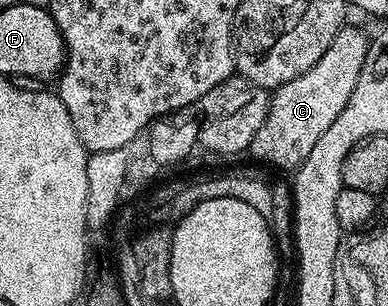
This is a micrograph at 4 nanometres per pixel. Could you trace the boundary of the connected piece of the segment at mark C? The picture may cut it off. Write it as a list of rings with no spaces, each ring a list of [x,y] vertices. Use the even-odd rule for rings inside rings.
[[[345,27],[333,43],[329,43],[329,51],[325,51],[305,75],[297,75],[297,79],[289,79],[289,83],[274,90],[270,94],[271,106],[265,115],[265,123],[261,123],[257,135],[253,135],[250,156],[279,169],[298,169],[309,151],[313,151],[317,139],[321,139],[333,119],[341,115],[345,103],[349,103],[349,95],[353,95],[353,87],[357,87],[357,75],[361,75],[361,67],[367,58],[368,44],[368,34]]]

